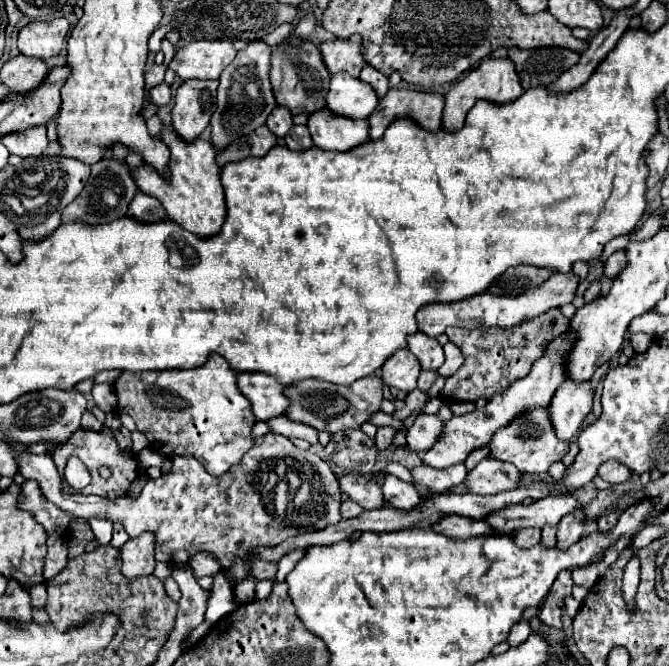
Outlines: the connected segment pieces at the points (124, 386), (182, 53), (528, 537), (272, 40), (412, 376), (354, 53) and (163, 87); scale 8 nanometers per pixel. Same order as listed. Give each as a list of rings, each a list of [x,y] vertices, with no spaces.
[[[211,354],[205,366],[191,370],[163,370],[163,372],[121,372],[115,382],[115,392],[119,404],[117,414],[129,414],[135,420],[139,432],[149,440],[149,446],[161,452],[165,458],[191,456],[197,458],[205,470],[213,476],[225,474],[231,466],[239,464],[243,454],[253,446],[251,428],[257,422],[249,400],[241,394],[237,386],[237,372],[231,370],[229,362],[219,354]]]
[[[227,38],[215,42],[193,40],[173,56],[169,68],[183,80],[217,80],[223,68],[231,64],[235,54],[237,50]]]
[[[525,528],[525,530],[517,530],[513,542],[521,548],[531,548],[539,542],[539,538],[541,538],[541,528]]]
[[[283,23],[282,25],[278,26],[273,32],[265,35],[260,40],[267,43],[269,46],[276,46],[290,34],[291,30],[291,23]]]
[[[403,348],[403,350],[397,350],[383,364],[383,382],[403,392],[411,392],[417,388],[419,372],[421,372],[421,366],[417,358],[407,348]]]
[[[359,38],[351,40],[331,40],[319,46],[323,62],[331,74],[335,72],[349,72],[353,78],[359,78],[365,60],[361,56],[361,42]]]
[[[159,84],[159,86],[155,86],[151,92],[149,92],[149,96],[151,96],[151,100],[157,104],[157,106],[165,106],[165,104],[169,104],[171,102],[171,86],[169,84]]]

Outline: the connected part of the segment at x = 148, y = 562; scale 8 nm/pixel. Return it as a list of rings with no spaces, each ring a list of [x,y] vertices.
[[[145,532],[137,538],[131,538],[121,548],[121,574],[125,578],[139,578],[149,576],[155,570],[155,538],[153,534]]]

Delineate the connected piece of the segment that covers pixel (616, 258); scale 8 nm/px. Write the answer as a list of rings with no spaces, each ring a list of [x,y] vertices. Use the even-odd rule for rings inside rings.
[[[615,252],[615,254],[609,256],[607,262],[605,262],[605,278],[615,278],[625,266],[627,266],[625,252]]]

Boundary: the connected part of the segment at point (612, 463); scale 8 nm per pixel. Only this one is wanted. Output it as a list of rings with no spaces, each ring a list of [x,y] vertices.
[[[607,460],[607,462],[603,462],[599,466],[597,474],[609,484],[623,484],[623,482],[627,482],[631,478],[633,472],[627,466],[623,466],[621,462],[617,462],[617,460]]]

